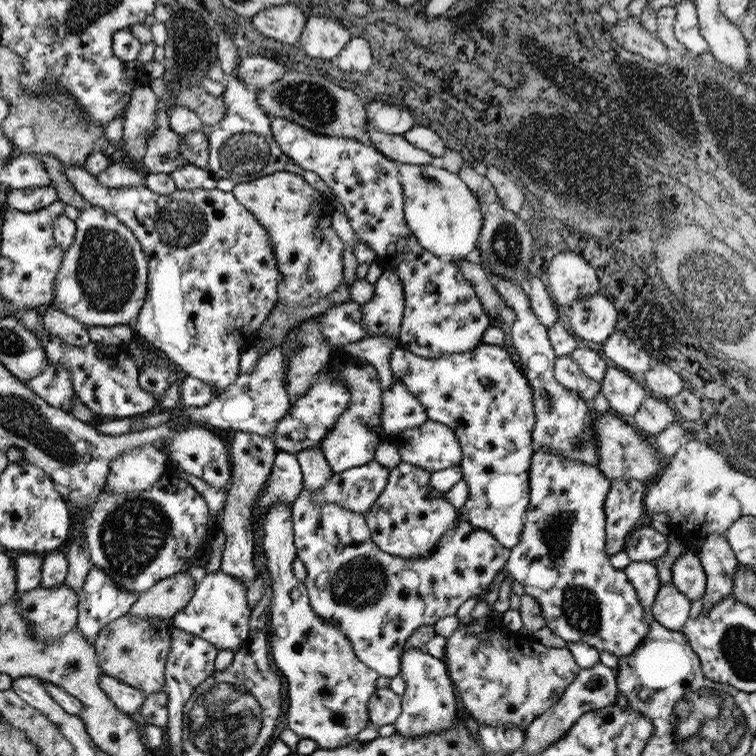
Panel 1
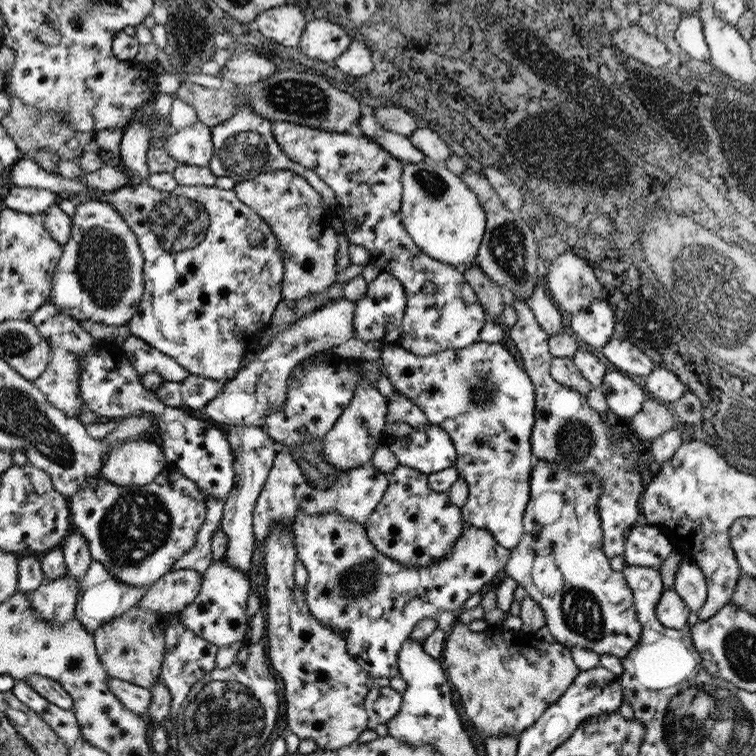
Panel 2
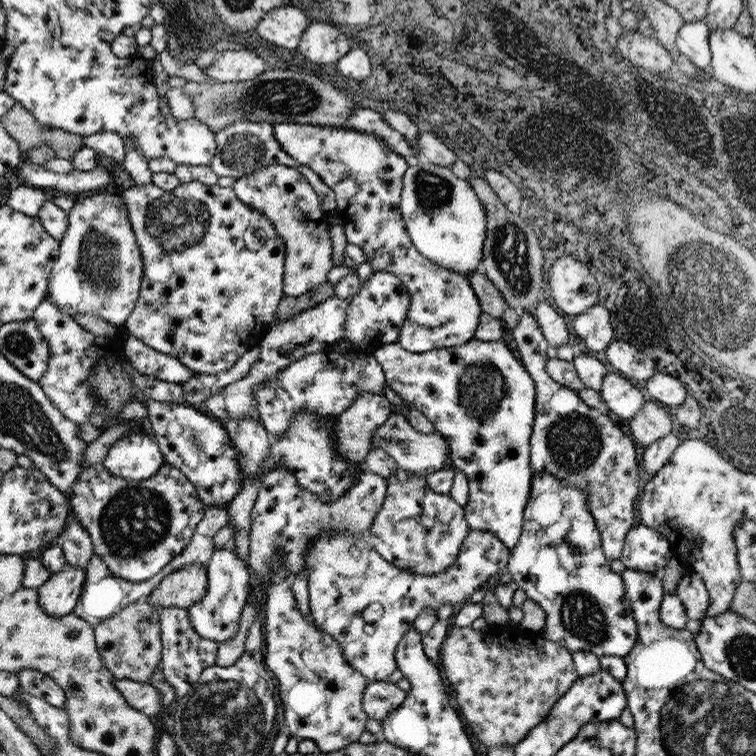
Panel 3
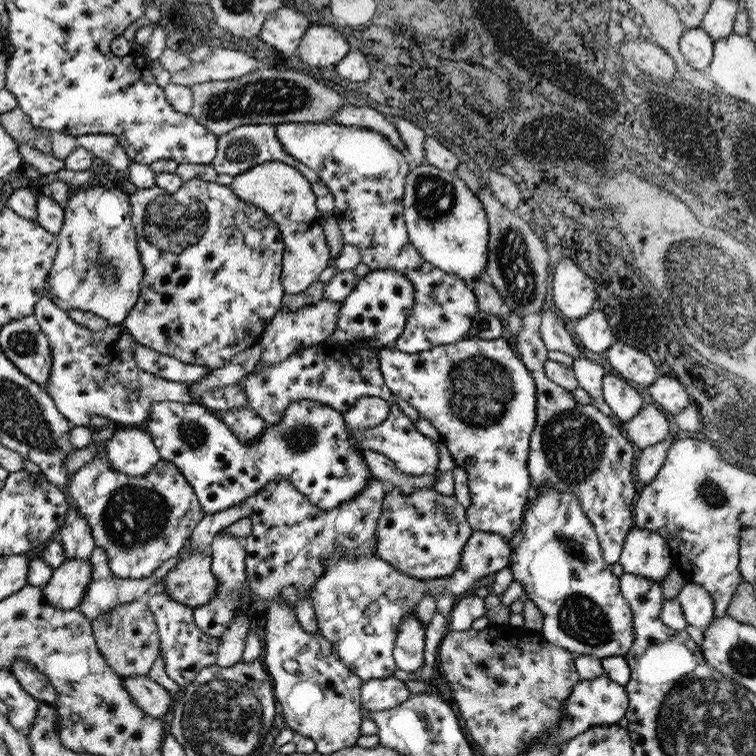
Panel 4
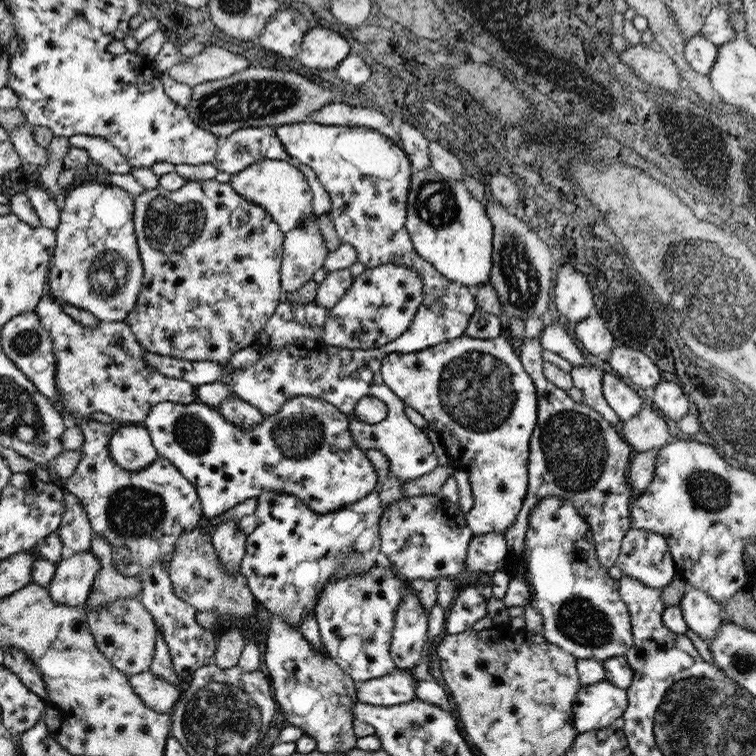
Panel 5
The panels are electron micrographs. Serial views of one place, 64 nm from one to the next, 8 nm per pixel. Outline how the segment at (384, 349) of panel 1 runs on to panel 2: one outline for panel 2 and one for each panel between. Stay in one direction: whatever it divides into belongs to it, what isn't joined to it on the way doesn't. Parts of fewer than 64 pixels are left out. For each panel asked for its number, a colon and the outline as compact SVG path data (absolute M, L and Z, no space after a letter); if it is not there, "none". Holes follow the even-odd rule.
2: M349 338L347 342L335 346L331 350L331 354L339 356L339 358L359 358L359 360L369 360L369 362L375 362L379 366L379 380L377 380L377 390L385 396L385 398L391 398L395 388L391 384L391 380L387 378L387 372L385 372L385 366L383 366L383 360L381 360L381 346L377 342L363 342L363 340L357 340L357 338Z

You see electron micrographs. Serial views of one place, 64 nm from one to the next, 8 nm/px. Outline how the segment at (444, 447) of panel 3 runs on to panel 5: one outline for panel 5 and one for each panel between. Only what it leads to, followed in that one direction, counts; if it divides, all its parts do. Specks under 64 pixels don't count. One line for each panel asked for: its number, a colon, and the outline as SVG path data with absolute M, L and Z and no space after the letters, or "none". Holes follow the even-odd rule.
4: M321 342L307 348L301 348L299 352L283 358L283 362L273 366L257 366L253 372L249 372L245 378L241 378L237 384L241 384L249 408L263 418L267 426L277 426L283 418L283 412L293 402L299 400L315 400L321 402L337 412L347 412L357 400L363 396L375 396L389 402L389 416L383 424L369 430L353 432L353 440L359 448L375 450L385 454L395 468L401 474L407 476L421 476L421 474L435 474L437 472L437 446L431 442L431 438L419 434L413 426L413 422L395 406L393 392L387 388L383 374L379 370L379 362L375 356L375 350L353 350L353 348L341 348L337 344Z
5: M311 122L287 124L275 130L279 142L287 150L291 158L299 164L307 166L315 172L317 182L325 188L329 196L329 218L335 224L337 236L343 244L349 244L357 252L357 262L365 268L377 268L383 264L399 264L409 266L419 274L423 286L423 304L419 306L411 326L403 336L375 350L345 350L327 346L321 340L301 338L295 344L287 344L283 350L263 350L261 358L255 360L249 368L227 368L227 362L215 360L179 360L173 356L161 356L155 352L145 352L143 360L147 366L155 368L155 372L185 380L193 386L203 386L211 382L221 382L233 390L233 394L247 404L255 406L263 416L275 414L283 408L283 404L295 396L313 396L333 404L339 412L343 412L349 420L349 430L355 444L367 452L369 448L379 450L389 462L389 478L379 480L379 500L381 508L389 508L395 500L401 500L401 484L411 482L427 472L431 472L437 464L429 438L415 428L403 414L403 400L395 396L385 384L381 374L381 360L391 352L411 354L423 352L427 348L435 348L437 344L459 340L471 316L477 312L475 296L469 294L469 288L447 280L439 270L423 260L411 242L411 236L405 228L407 222L407 192L411 186L411 160L403 150L391 144L383 134L367 128L347 128L347 126L323 126ZM365 396L373 396L387 404L389 412L381 424L361 424L355 416L355 404Z

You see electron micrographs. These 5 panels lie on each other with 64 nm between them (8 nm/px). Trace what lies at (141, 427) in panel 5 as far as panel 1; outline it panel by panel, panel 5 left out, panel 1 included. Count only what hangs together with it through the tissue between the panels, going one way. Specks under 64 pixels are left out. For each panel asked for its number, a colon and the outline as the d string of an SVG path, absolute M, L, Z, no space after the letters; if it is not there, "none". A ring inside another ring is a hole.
1: M151 444L123 452L111 462L105 488L115 494L141 492L155 486L163 474L169 474L169 456L163 448Z
2: M131 438L111 450L101 468L101 476L119 486L145 486L151 484L165 468L167 460L157 444Z
3: M143 430L129 432L117 440L99 466L111 476L141 482L153 478L163 464L165 460L161 448L155 444L149 432Z
4: M143 426L117 428L105 450L111 468L127 476L145 476L161 462L161 454Z

